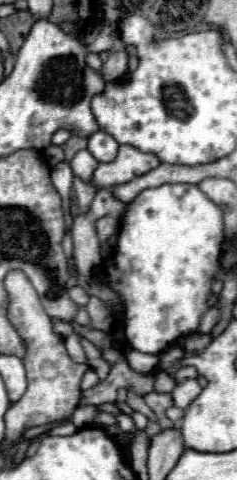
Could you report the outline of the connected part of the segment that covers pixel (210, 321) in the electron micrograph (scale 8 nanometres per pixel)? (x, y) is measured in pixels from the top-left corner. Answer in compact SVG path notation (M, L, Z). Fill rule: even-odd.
M215 306L210 308L204 313L199 324L199 333L209 333L215 326L219 318L220 310L219 307Z

